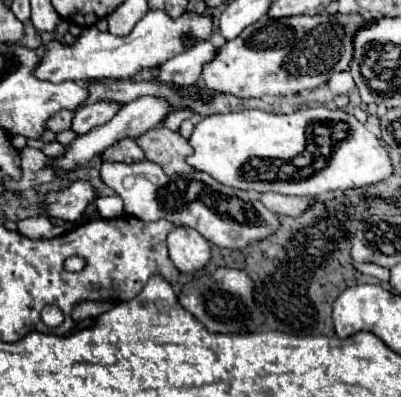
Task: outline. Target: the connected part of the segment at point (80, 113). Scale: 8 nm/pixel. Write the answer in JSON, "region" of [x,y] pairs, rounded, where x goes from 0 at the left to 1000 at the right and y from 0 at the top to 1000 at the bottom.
{"region":[[[242,257],[242,262],[227,262],[227,267],[212,262],[212,267],[187,277],[177,327],[187,338],[212,338],[227,322],[272,307],[297,272],[302,272],[297,262],[272,262],[272,257]]]}

